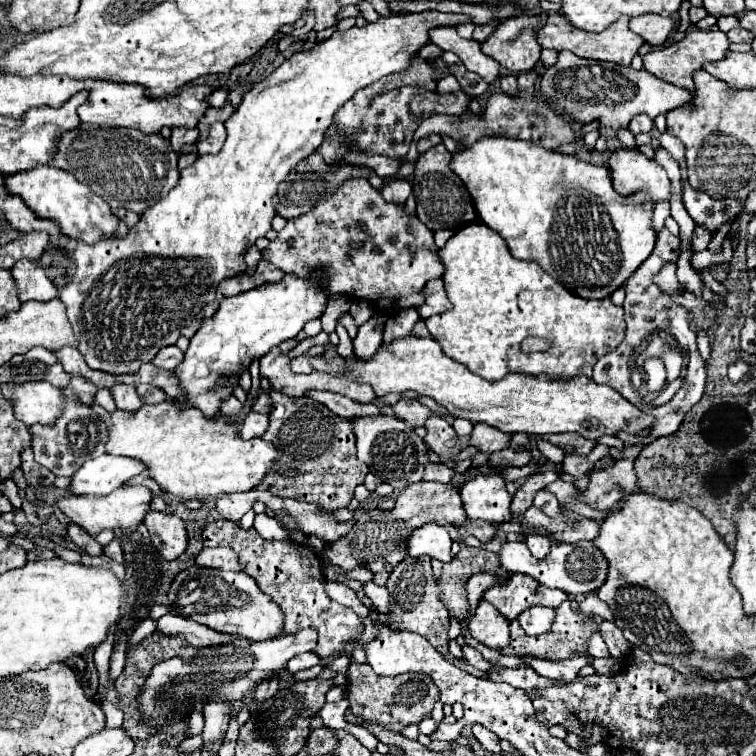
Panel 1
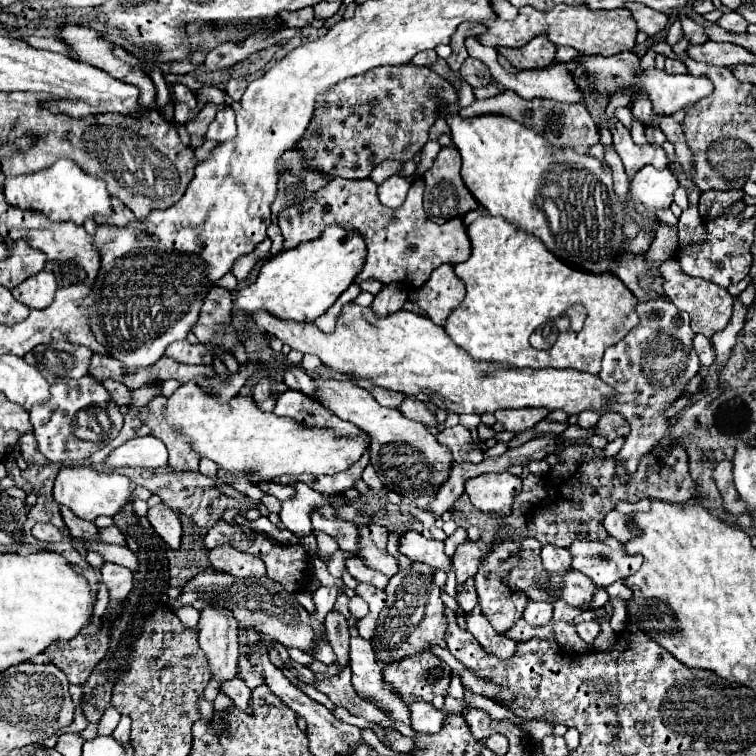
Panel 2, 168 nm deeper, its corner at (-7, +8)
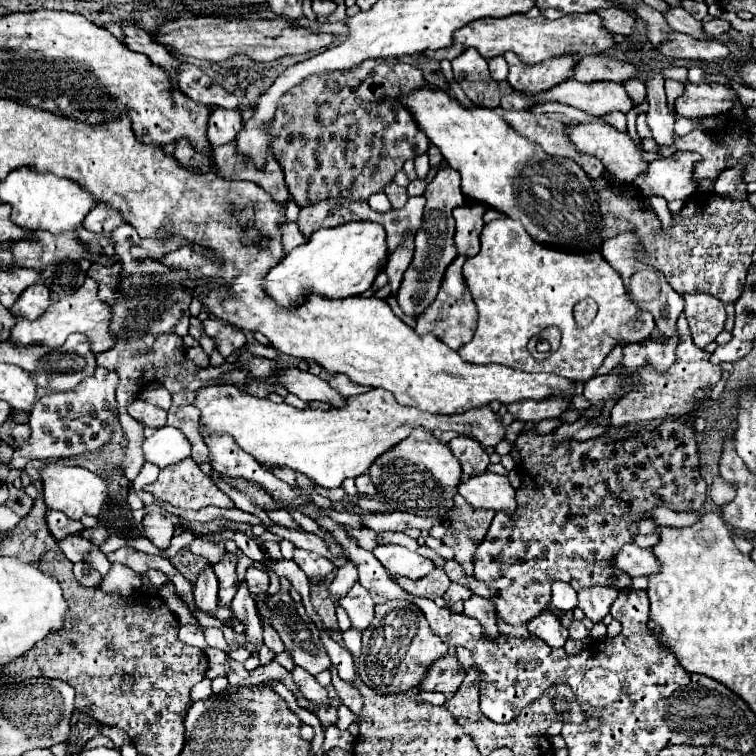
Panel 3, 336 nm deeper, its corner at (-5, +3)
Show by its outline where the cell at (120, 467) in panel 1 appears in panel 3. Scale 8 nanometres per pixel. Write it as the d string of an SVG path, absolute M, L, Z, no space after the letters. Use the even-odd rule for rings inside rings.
M162 427L156 429L154 435L144 439L142 453L144 453L144 461L164 469L190 455L190 441L178 429Z

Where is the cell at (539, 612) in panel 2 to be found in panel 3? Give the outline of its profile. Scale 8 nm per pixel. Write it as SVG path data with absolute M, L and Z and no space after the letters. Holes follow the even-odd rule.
M542 611L536 619L529 621L527 629L532 635L544 639L546 644L554 648L564 647L564 643L568 639L568 631L564 629L559 619L552 615L550 611Z

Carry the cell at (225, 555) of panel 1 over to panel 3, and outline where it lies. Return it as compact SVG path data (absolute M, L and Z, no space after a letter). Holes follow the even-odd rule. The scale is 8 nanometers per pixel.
M248 567L248 569L246 569L244 583L248 583L248 591L250 591L252 595L260 595L260 593L268 591L270 579L268 579L268 573L266 573L266 571L256 569L256 567Z

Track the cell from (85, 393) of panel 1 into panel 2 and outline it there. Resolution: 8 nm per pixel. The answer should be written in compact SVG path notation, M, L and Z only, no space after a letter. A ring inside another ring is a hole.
M104 380L102 384L106 384L106 390L112 394L114 402L118 406L130 406L132 404L132 392L124 384L114 382L114 380Z

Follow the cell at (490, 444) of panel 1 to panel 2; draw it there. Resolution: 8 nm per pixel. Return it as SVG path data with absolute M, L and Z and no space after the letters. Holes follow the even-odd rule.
M510 408L510 410L496 410L496 420L504 424L508 432L520 434L524 430L534 428L540 420L550 414L546 408Z

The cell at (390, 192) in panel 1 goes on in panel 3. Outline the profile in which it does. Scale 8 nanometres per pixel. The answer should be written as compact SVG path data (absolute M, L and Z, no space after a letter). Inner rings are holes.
M394 181L388 183L388 185L384 187L384 193L388 195L388 199L390 199L390 203L392 203L394 209L404 207L406 201L408 201L408 193L406 193L406 189L404 189L404 187L398 187Z

